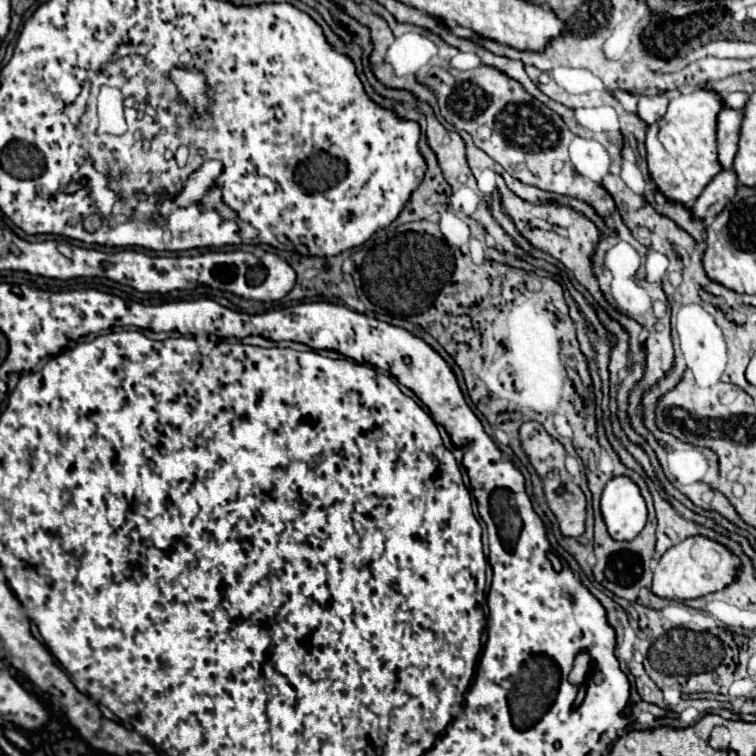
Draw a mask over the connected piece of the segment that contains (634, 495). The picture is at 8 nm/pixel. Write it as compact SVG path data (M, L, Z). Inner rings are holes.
M618 475L606 483L600 509L608 533L616 541L634 539L646 525L648 509L640 493L640 487L624 475Z

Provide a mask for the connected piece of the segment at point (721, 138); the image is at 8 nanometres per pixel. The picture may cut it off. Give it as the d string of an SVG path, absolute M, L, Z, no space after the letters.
M724 109L718 115L718 159L722 169L730 169L734 163L742 119L744 113L740 109Z

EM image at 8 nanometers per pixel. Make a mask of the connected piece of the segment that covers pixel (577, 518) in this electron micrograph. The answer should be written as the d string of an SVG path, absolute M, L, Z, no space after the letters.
M528 421L520 427L520 441L522 441L524 451L530 457L530 463L534 465L540 479L544 481L544 495L546 495L546 501L548 501L552 513L556 515L556 519L560 523L562 535L566 535L566 537L582 535L584 523L586 523L586 497L584 497L582 489L574 483L574 477L564 467L566 451L562 447L562 443L558 439L550 437L538 421Z

